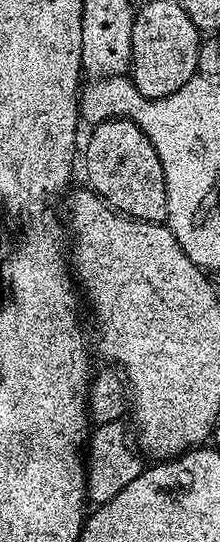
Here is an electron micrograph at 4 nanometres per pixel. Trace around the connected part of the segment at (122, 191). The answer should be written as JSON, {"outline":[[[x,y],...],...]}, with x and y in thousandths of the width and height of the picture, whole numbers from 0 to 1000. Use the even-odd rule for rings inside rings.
{"outline":[[[486,220],[405,242],[418,244],[400,249],[400,266],[373,271],[395,343],[586,404],[745,411],[764,400],[755,327],[736,319],[736,297],[718,297],[718,282],[682,268],[682,253],[586,220]]]}

